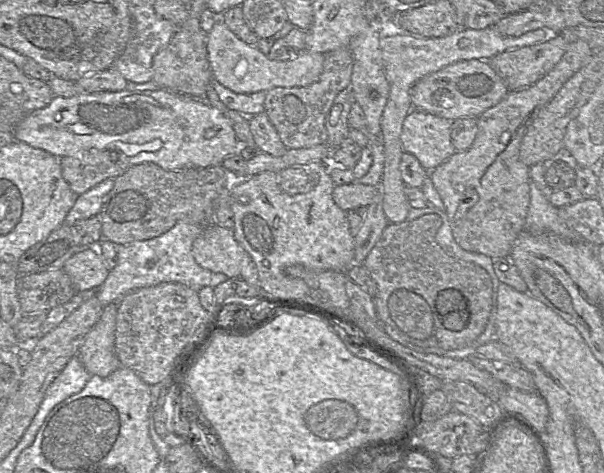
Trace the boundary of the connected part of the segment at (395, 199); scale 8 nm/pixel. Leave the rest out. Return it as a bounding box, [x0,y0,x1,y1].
[379,27,551,223]

